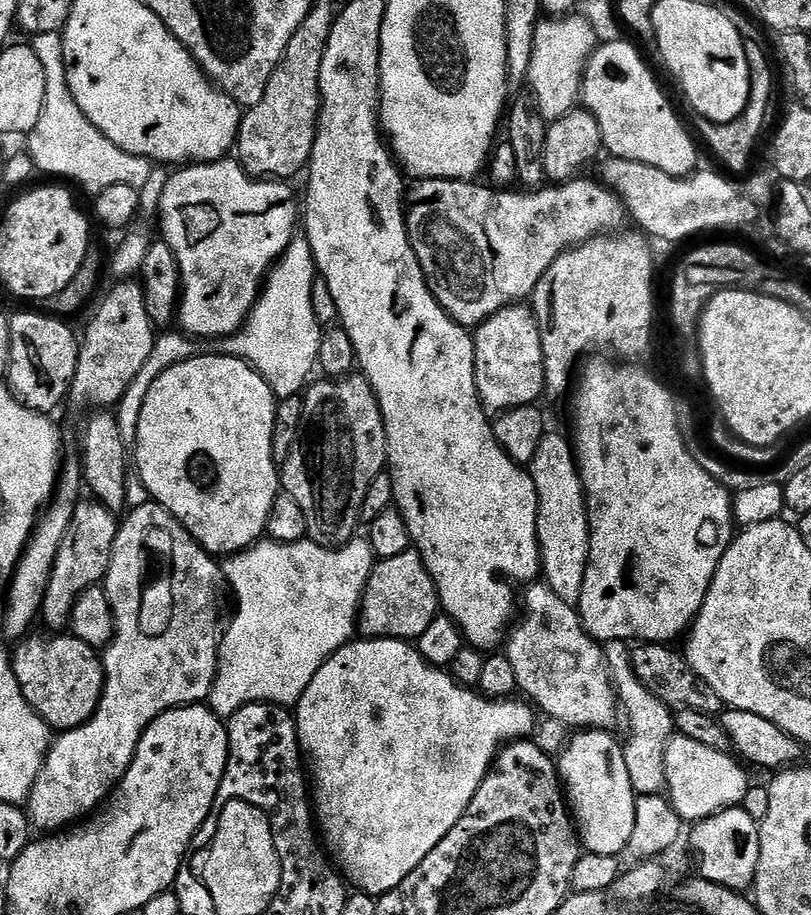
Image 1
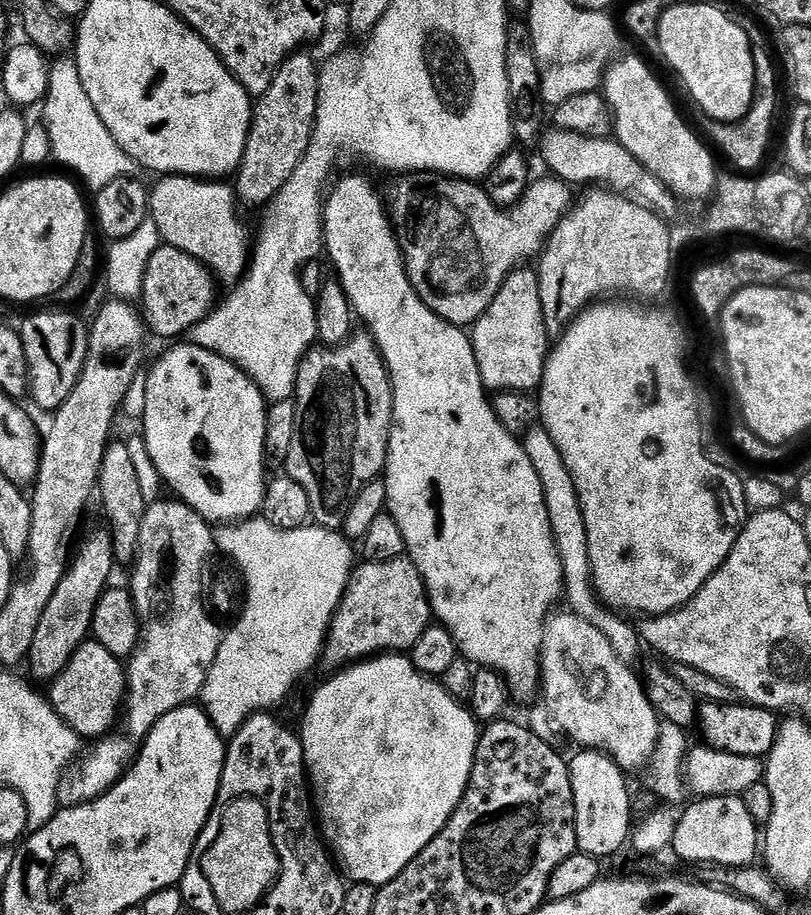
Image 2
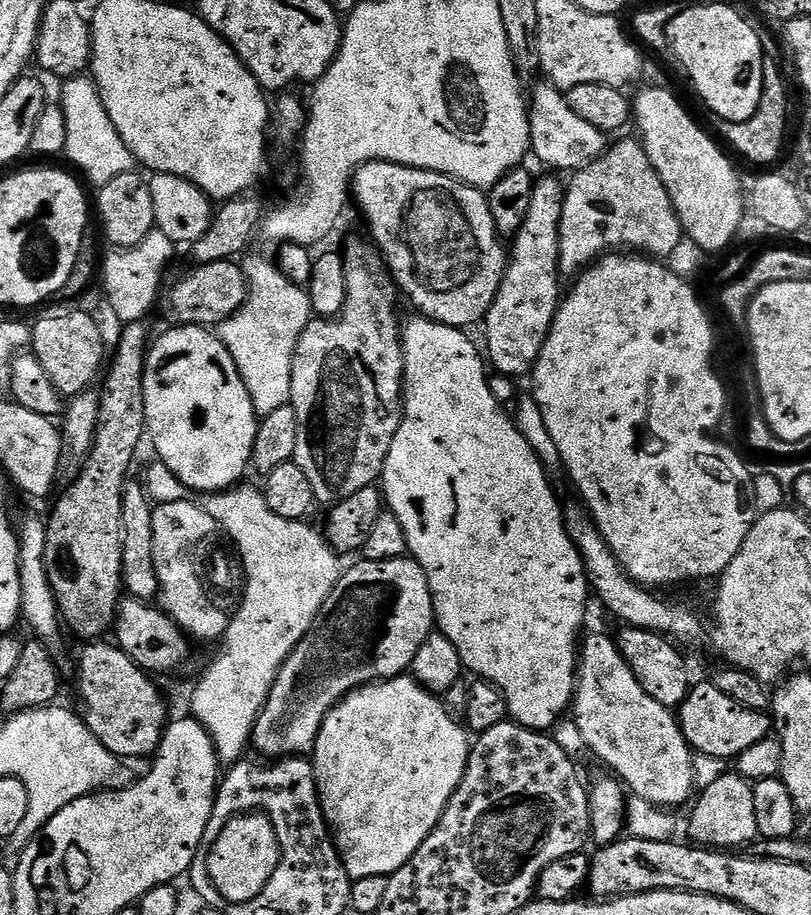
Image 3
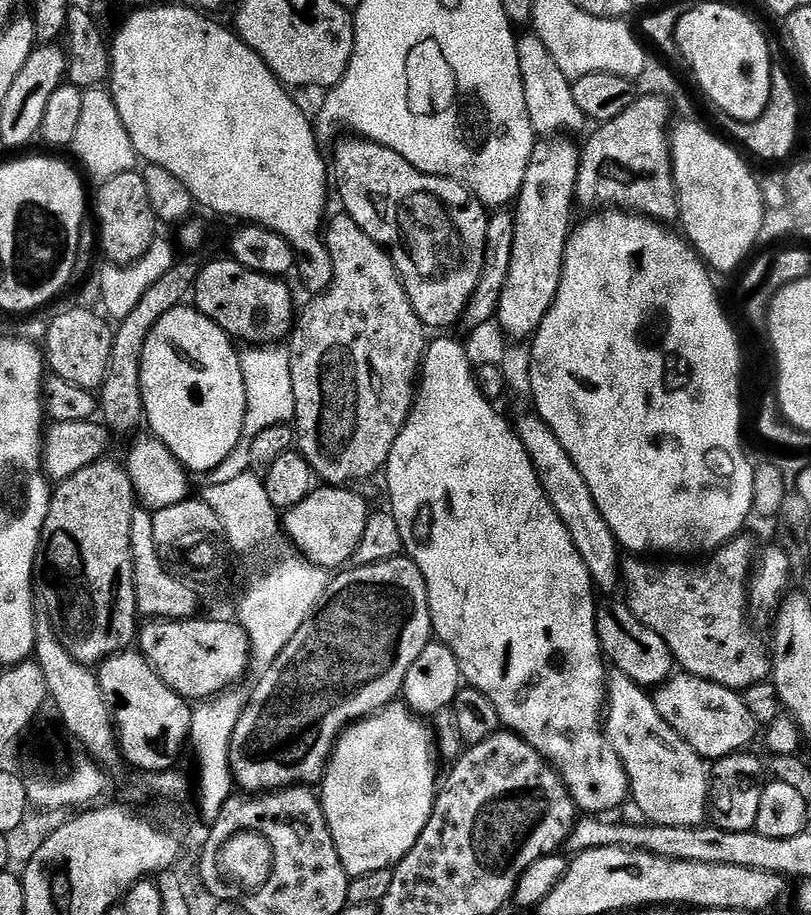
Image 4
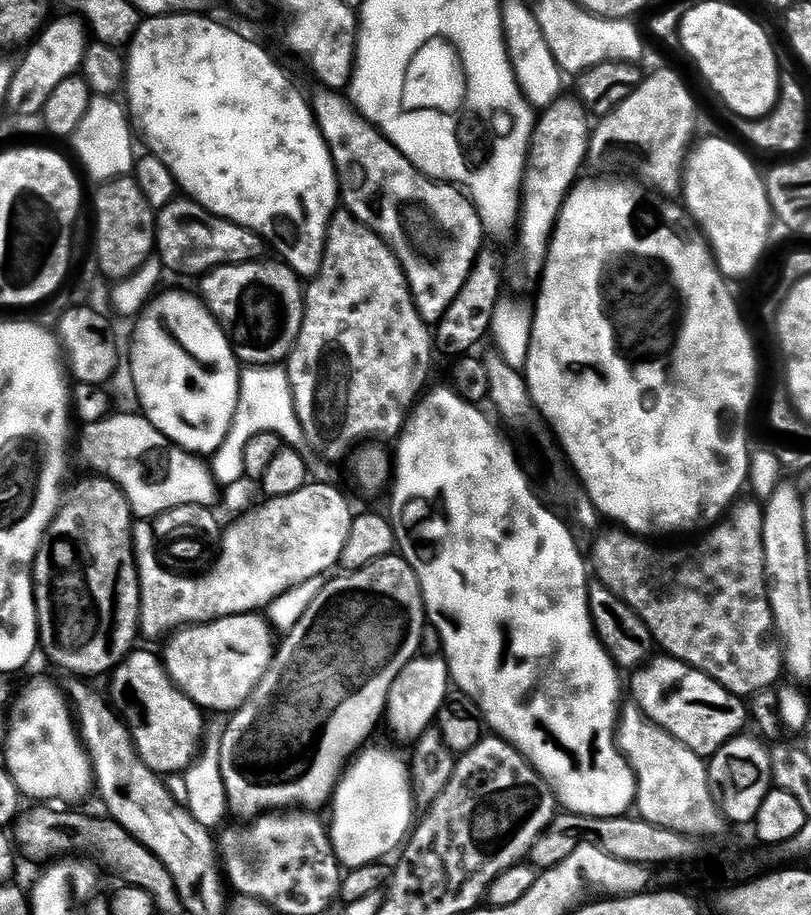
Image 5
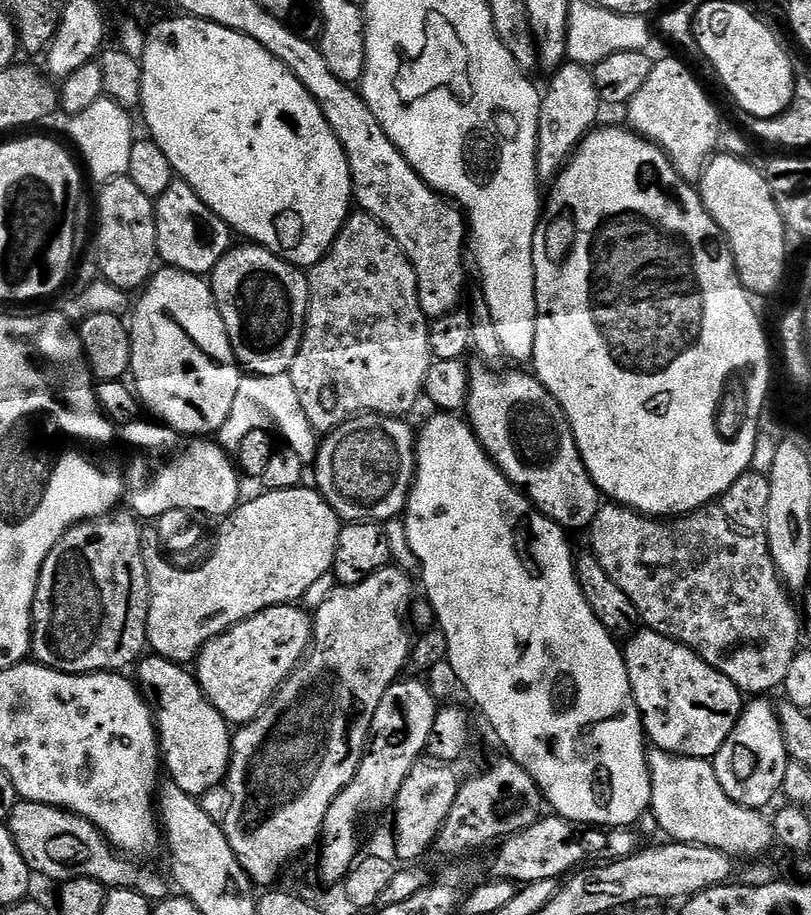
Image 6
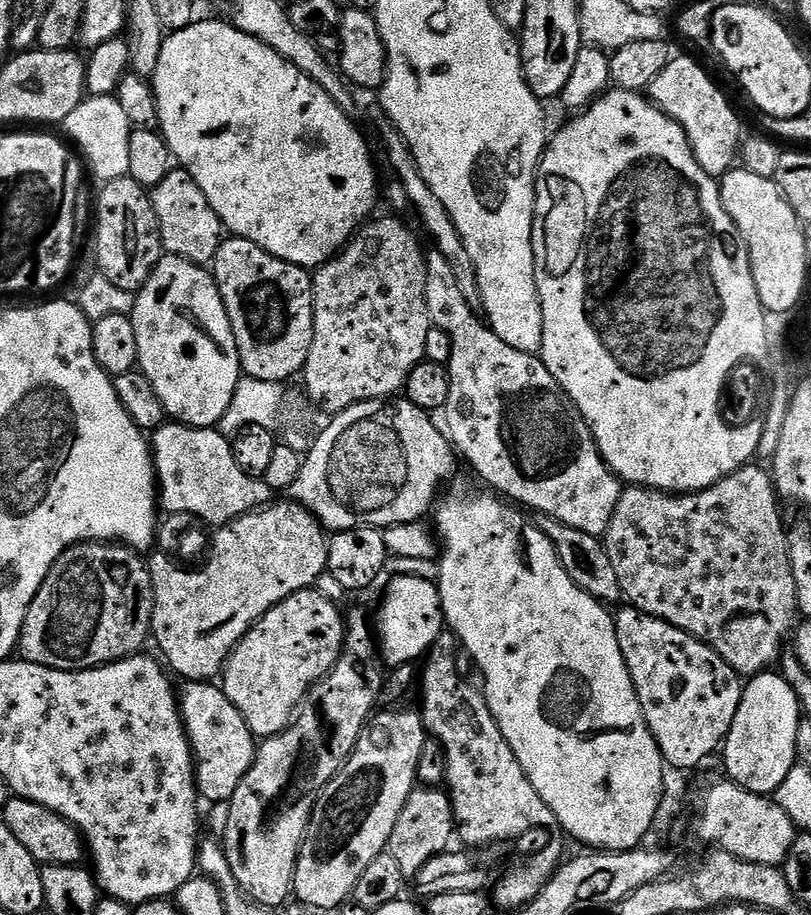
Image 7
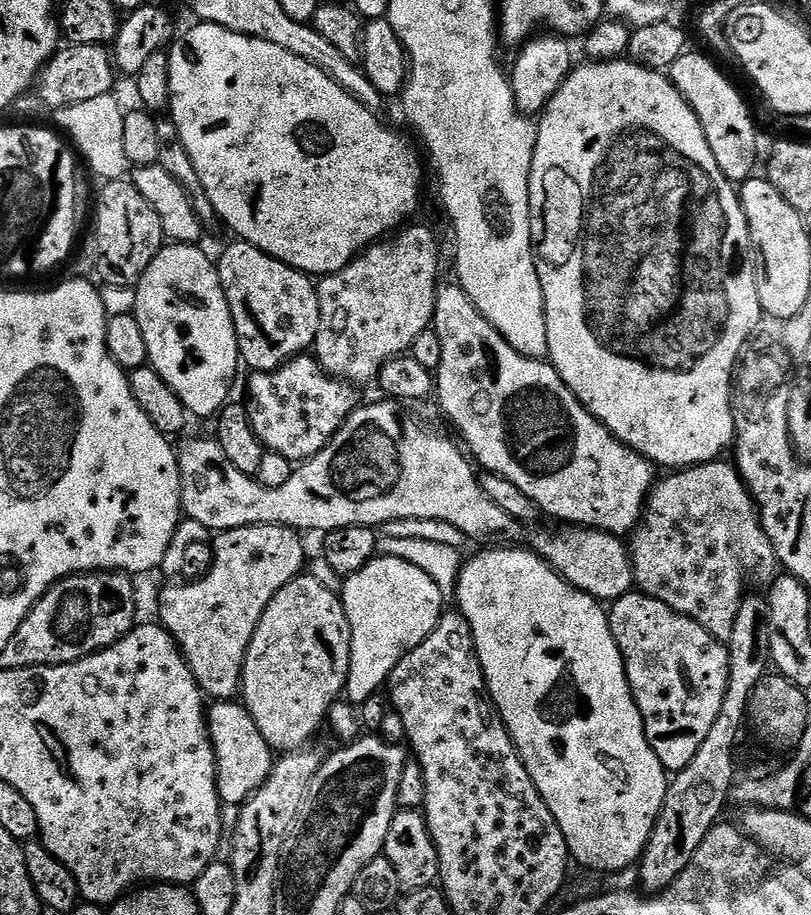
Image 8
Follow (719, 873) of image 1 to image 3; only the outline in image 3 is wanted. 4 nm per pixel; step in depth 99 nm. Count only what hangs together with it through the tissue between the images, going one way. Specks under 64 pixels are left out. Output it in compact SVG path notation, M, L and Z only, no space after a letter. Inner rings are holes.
M727 772L710 784L708 788L701 789L701 796L692 810L688 822L689 836L697 845L726 850L746 844L758 836L756 815L754 813L753 785L736 772Z

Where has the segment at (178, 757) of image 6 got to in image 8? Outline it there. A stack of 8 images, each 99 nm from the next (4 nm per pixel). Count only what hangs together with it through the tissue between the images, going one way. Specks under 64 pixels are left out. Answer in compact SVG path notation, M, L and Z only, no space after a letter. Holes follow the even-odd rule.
M216 702L213 703L213 708L209 707L206 712L208 722L208 735L212 737L212 748L216 751L216 785L220 787L220 798L225 805L236 804L235 806L243 805L245 800L251 800L265 784L268 783L274 771L274 749L266 742L266 738L258 730L258 726L254 722L254 718L249 714L247 708L240 702Z

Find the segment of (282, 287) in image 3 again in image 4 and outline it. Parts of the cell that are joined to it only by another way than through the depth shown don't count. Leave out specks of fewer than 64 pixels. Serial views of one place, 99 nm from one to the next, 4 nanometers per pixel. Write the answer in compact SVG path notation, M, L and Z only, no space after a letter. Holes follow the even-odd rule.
M252 346L240 352L240 365L248 399L243 439L241 439L240 445L210 473L211 483L230 482L230 478L238 478L238 474L249 471L250 440L253 440L258 434L262 434L262 430L278 424L288 424L295 417L296 403L294 402L288 354L289 349L284 346Z

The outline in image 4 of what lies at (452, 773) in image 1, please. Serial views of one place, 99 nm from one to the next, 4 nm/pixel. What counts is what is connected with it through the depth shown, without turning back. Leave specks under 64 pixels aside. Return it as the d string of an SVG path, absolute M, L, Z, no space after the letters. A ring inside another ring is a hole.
M404 702L388 704L377 712L372 713L372 715L365 716L363 720L358 720L356 723L350 724L345 728L344 733L336 741L336 748L333 750L332 756L328 759L328 768L324 771L324 779L319 785L318 795L320 805L324 807L324 817L328 823L328 829L334 838L334 846L338 850L338 858L342 862L342 866L347 870L349 877L355 878L368 875L372 871L391 869L393 866L399 864L400 859L415 846L422 834L422 830L426 826L426 822L432 816L432 807L436 804L438 795L436 764L438 765L438 760L434 755L434 737L429 725Z

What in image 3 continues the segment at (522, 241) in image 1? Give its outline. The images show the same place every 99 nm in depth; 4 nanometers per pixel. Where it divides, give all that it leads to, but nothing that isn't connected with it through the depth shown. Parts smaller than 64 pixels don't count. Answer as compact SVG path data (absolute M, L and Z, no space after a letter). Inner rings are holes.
M370 160L357 168L350 192L356 195L356 204L372 231L371 243L378 249L395 287L408 295L415 311L451 328L468 330L471 324L479 325L498 294L506 267L506 248L500 245L501 237L490 218L487 195L451 176L385 160Z

